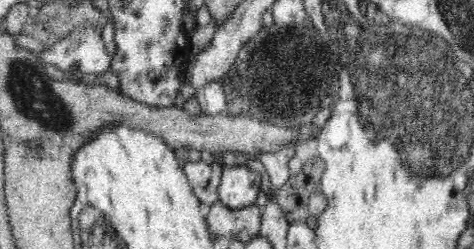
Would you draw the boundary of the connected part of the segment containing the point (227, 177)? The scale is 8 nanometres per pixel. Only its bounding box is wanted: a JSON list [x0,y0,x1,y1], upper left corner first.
[218,165,263,209]

